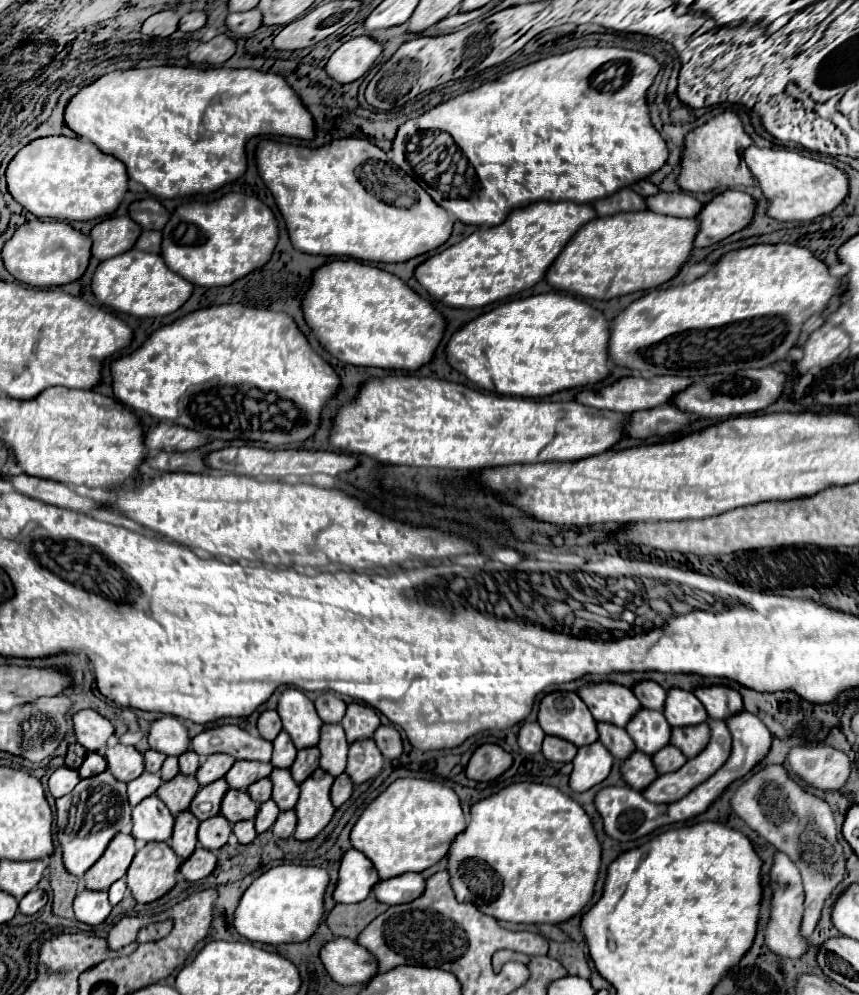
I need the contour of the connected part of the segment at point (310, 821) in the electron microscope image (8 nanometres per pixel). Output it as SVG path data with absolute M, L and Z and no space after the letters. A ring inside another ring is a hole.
M317 768L307 780L301 782L301 796L295 806L299 818L295 830L297 840L311 840L329 824L335 812L335 806L329 798L333 780L335 778L331 774Z

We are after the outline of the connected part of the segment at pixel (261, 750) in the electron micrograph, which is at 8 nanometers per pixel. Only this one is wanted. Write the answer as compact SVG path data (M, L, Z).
M223 724L215 728L207 728L193 738L191 746L201 758L207 758L215 752L227 752L237 760L259 760L271 762L273 744L261 736L249 734L245 728Z

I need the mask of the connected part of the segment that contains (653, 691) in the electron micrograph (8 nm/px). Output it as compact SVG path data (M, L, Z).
M643 680L643 682L637 682L633 686L633 694L639 698L641 706L643 708L649 708L649 710L661 710L663 704L665 704L665 690L663 686L659 686L657 682L653 680Z

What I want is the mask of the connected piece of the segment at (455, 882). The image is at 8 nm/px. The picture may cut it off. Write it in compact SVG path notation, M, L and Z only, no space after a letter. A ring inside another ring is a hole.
M515 782L475 802L471 822L455 836L447 854L447 872L459 902L471 902L497 920L525 924L559 924L575 916L593 896L599 866L601 846L587 812L559 788L539 782Z

